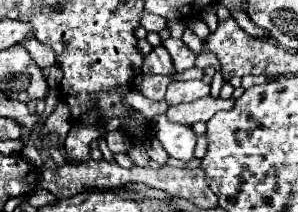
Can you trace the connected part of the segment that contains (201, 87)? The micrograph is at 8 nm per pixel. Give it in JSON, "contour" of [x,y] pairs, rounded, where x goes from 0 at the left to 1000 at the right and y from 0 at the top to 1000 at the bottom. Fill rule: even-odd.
{"contour":[[[658,373],[658,382],[584,382],[564,410],[557,476],[570,495],[597,495],[597,486],[638,486],[638,476],[678,467],[691,448],[698,448],[698,392],[685,392],[678,373]]]}

